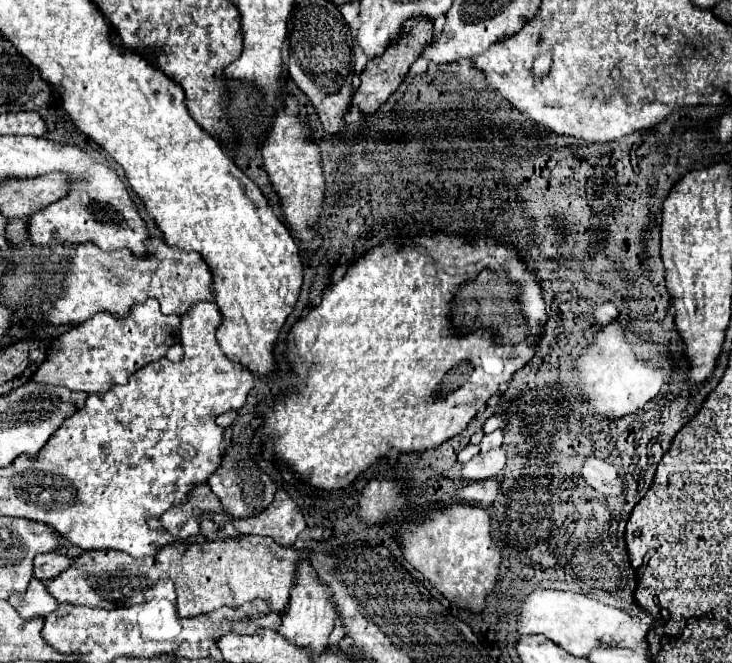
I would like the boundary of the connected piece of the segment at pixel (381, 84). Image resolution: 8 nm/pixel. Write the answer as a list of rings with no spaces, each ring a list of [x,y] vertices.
[[[414,17],[414,21],[406,21],[406,37],[400,37],[398,41],[394,41],[394,45],[390,45],[390,49],[386,49],[386,53],[382,53],[382,57],[374,57],[374,61],[366,63],[364,71],[360,73],[360,81],[362,81],[360,89],[354,93],[352,103],[358,105],[358,109],[364,115],[370,115],[376,109],[380,109],[380,105],[386,103],[386,99],[398,89],[398,85],[406,77],[410,65],[432,43],[432,35],[434,35],[432,21],[422,21],[422,17]]]

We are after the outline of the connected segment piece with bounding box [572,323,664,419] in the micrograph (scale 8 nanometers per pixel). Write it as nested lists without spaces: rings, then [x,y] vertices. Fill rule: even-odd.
[[[610,323],[598,333],[596,343],[580,359],[576,359],[576,367],[572,373],[580,377],[580,389],[584,389],[590,397],[588,403],[596,415],[606,415],[610,419],[630,415],[636,409],[644,407],[650,399],[654,399],[664,383],[662,369],[640,361],[632,353],[630,343],[632,335],[626,339],[622,327],[618,323]]]

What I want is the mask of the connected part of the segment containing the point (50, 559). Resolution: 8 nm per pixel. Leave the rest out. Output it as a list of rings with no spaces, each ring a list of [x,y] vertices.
[[[46,553],[34,559],[34,577],[36,579],[52,579],[70,567],[70,559],[62,553]]]

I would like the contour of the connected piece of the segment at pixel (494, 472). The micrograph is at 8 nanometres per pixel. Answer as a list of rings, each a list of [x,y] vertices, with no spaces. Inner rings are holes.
[[[494,447],[488,453],[478,453],[474,459],[470,459],[462,467],[462,475],[466,479],[474,479],[474,481],[492,479],[492,477],[500,475],[504,465],[506,465],[506,451],[504,451],[504,447]]]

